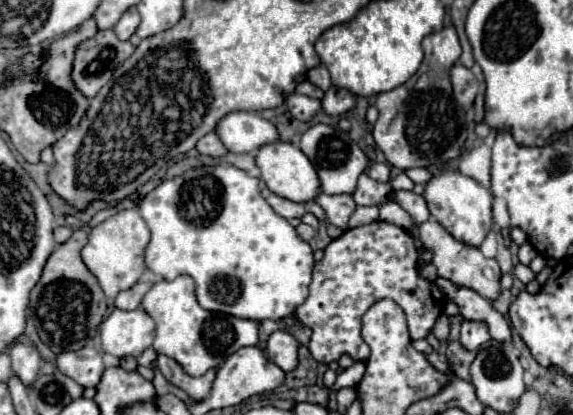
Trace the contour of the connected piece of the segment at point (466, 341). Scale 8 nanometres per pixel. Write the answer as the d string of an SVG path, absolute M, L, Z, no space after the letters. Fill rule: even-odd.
M463 321L461 325L461 335L459 341L467 351L477 349L479 345L483 345L489 339L489 331L487 331L487 323L485 321Z

